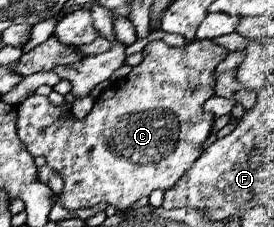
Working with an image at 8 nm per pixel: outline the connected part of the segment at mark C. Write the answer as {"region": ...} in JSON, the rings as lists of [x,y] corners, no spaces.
{"region":[[[157,39],[157,41],[151,41],[149,45],[145,45],[143,49],[143,61],[131,69],[131,73],[125,77],[125,79],[119,79],[119,81],[113,81],[105,93],[99,95],[99,99],[95,101],[95,107],[91,109],[91,113],[85,117],[85,119],[75,119],[75,117],[69,117],[69,121],[61,121],[61,117],[57,117],[57,107],[49,101],[49,97],[45,95],[31,95],[27,97],[19,107],[17,107],[17,133],[19,133],[19,139],[25,143],[27,151],[37,157],[37,155],[43,155],[47,159],[47,165],[51,165],[61,177],[63,177],[63,191],[59,195],[61,203],[65,209],[69,211],[77,211],[77,209],[87,209],[87,207],[93,207],[93,205],[99,205],[99,203],[107,203],[107,205],[113,205],[117,207],[119,211],[125,211],[129,209],[139,197],[147,197],[151,195],[155,189],[173,189],[177,185],[177,181],[191,169],[191,165],[201,157],[203,153],[203,143],[205,139],[211,135],[211,127],[213,127],[213,121],[215,117],[211,113],[205,113],[203,111],[203,103],[211,97],[211,83],[213,83],[213,71],[215,67],[229,55],[229,51],[209,39],[205,41],[191,41],[189,45],[185,45],[183,49],[181,47],[171,47],[167,45],[165,41]]]}

